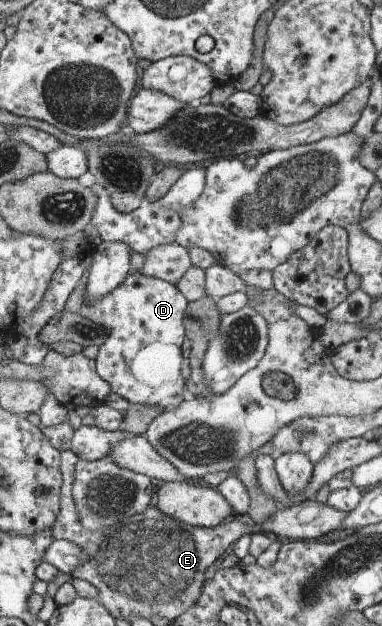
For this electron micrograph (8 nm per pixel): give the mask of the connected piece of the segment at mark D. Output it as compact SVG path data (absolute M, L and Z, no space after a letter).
M131 271L124 283L101 300L91 304L83 303L79 314L97 325L110 329L105 341L98 347L95 360L96 370L101 379L111 385L113 393L117 393L121 399L126 399L130 404L162 406L164 409L175 408L183 401L183 391L186 387L181 375L183 363L181 345L183 341L187 341L183 322L188 306L187 297L175 285L142 275L139 271Z

